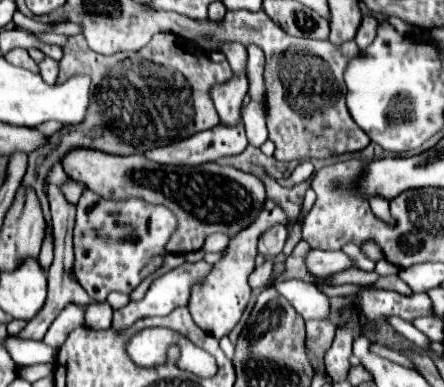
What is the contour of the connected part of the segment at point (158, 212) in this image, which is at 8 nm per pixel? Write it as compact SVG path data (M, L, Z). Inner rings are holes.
M85 190L77 204L77 220L73 230L75 244L75 276L85 292L103 302L111 292L131 294L139 282L161 266L165 244L175 230L175 216L169 208L153 206L141 200L111 202Z

